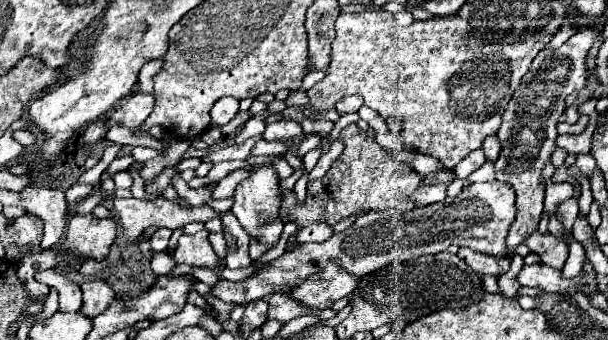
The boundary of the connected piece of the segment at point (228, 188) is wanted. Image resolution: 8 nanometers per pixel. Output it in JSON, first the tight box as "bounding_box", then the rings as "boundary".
{"bounding_box":[212,169,251,199],"boundary":[[[237,169],[221,179],[212,193],[214,199],[227,199],[233,196],[237,185],[251,175],[251,169]]]}

